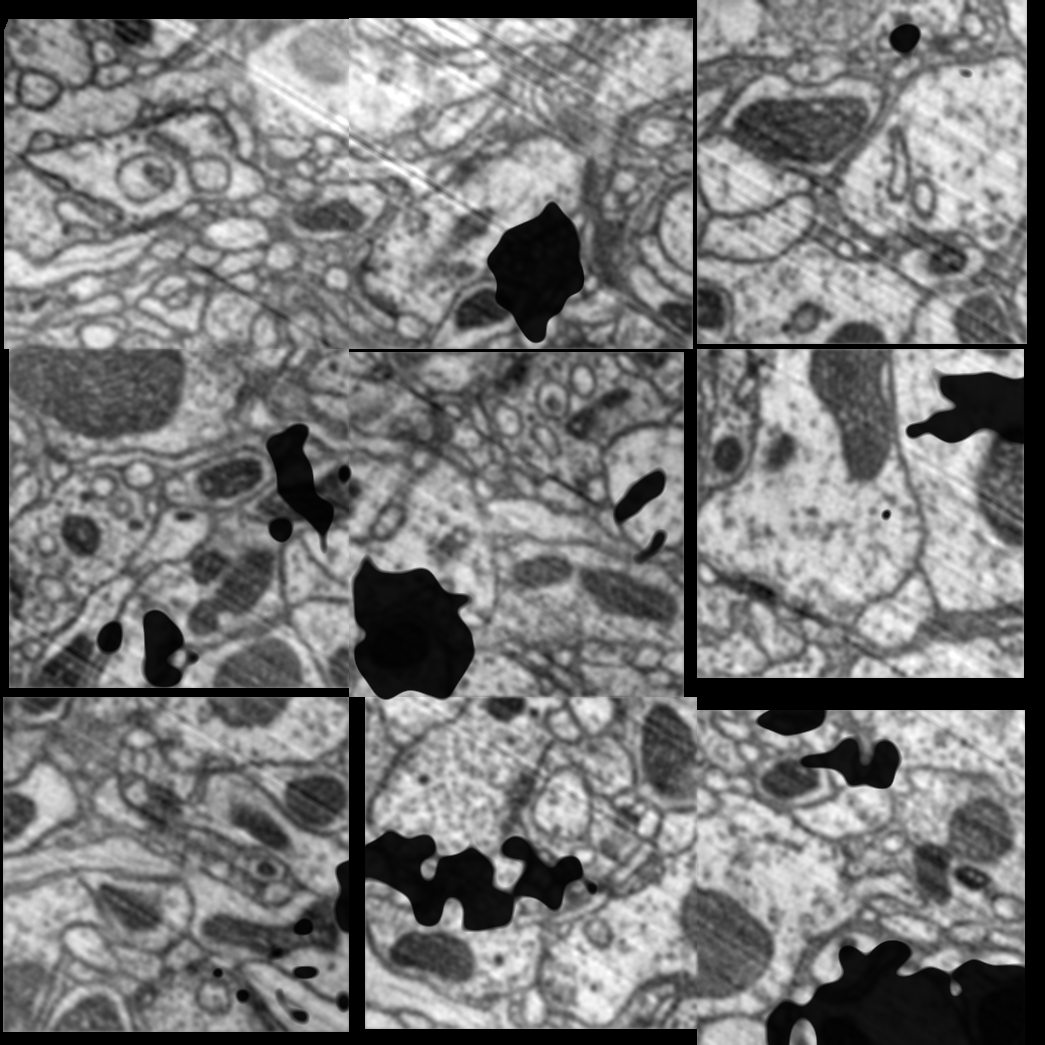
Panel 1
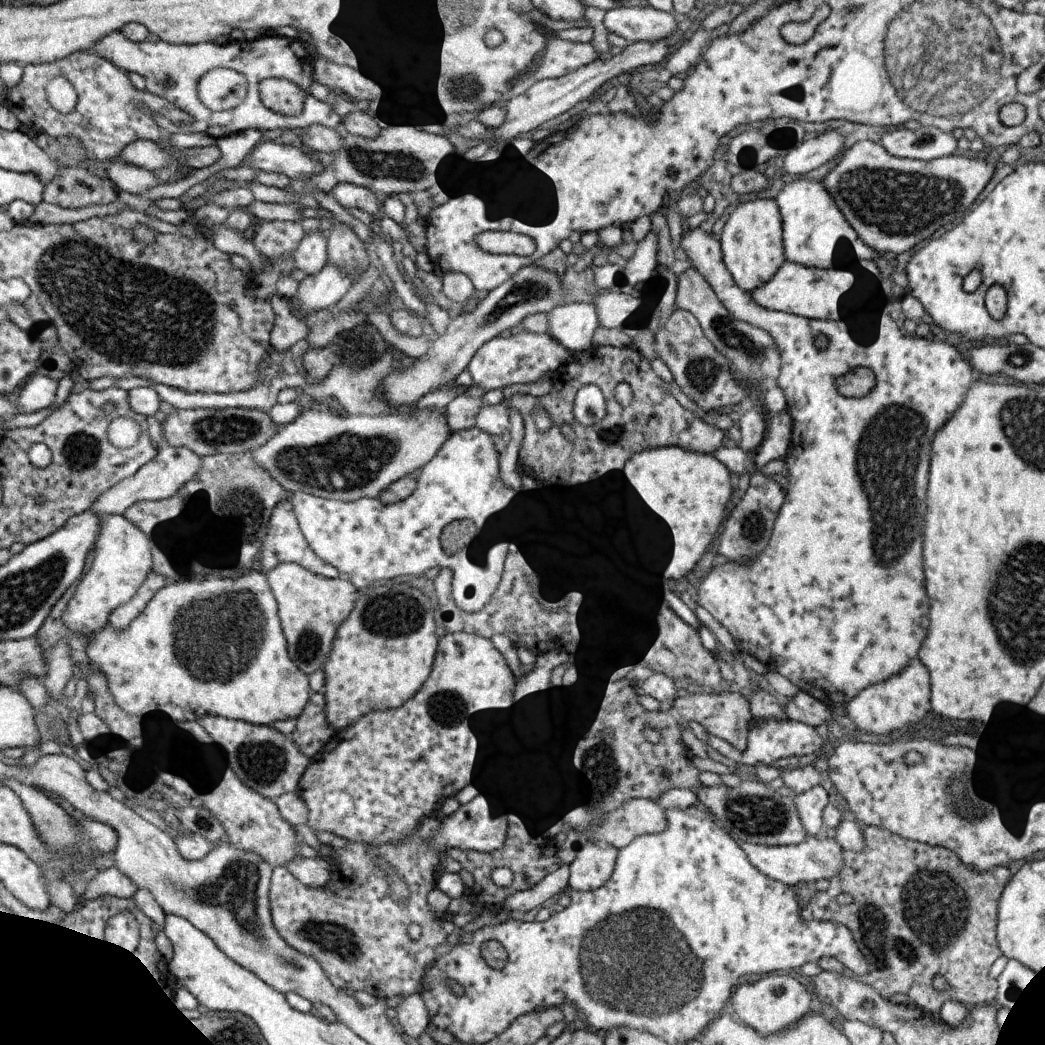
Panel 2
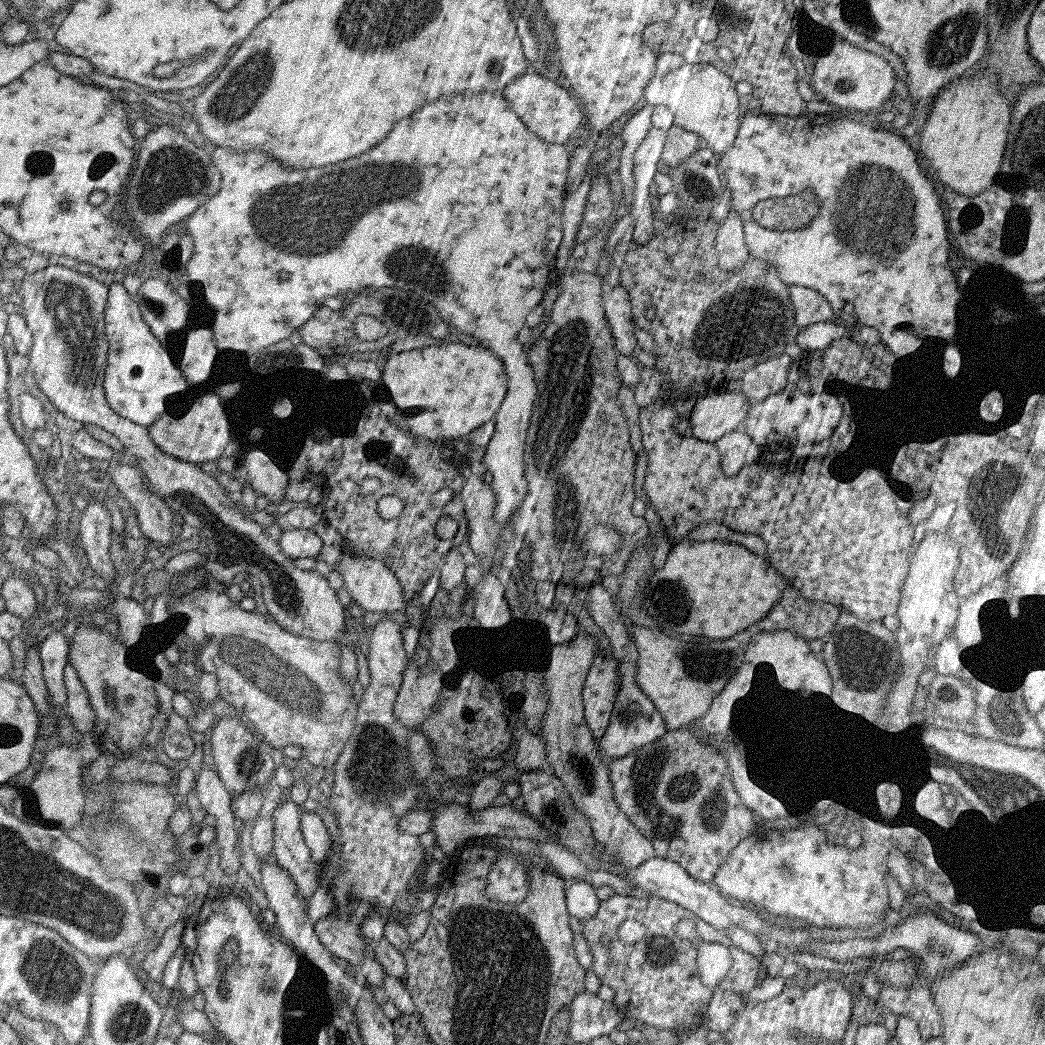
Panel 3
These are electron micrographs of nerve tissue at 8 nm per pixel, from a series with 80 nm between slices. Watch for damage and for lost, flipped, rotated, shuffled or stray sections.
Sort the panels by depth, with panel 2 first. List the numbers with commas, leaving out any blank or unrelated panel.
2, 1, 3

